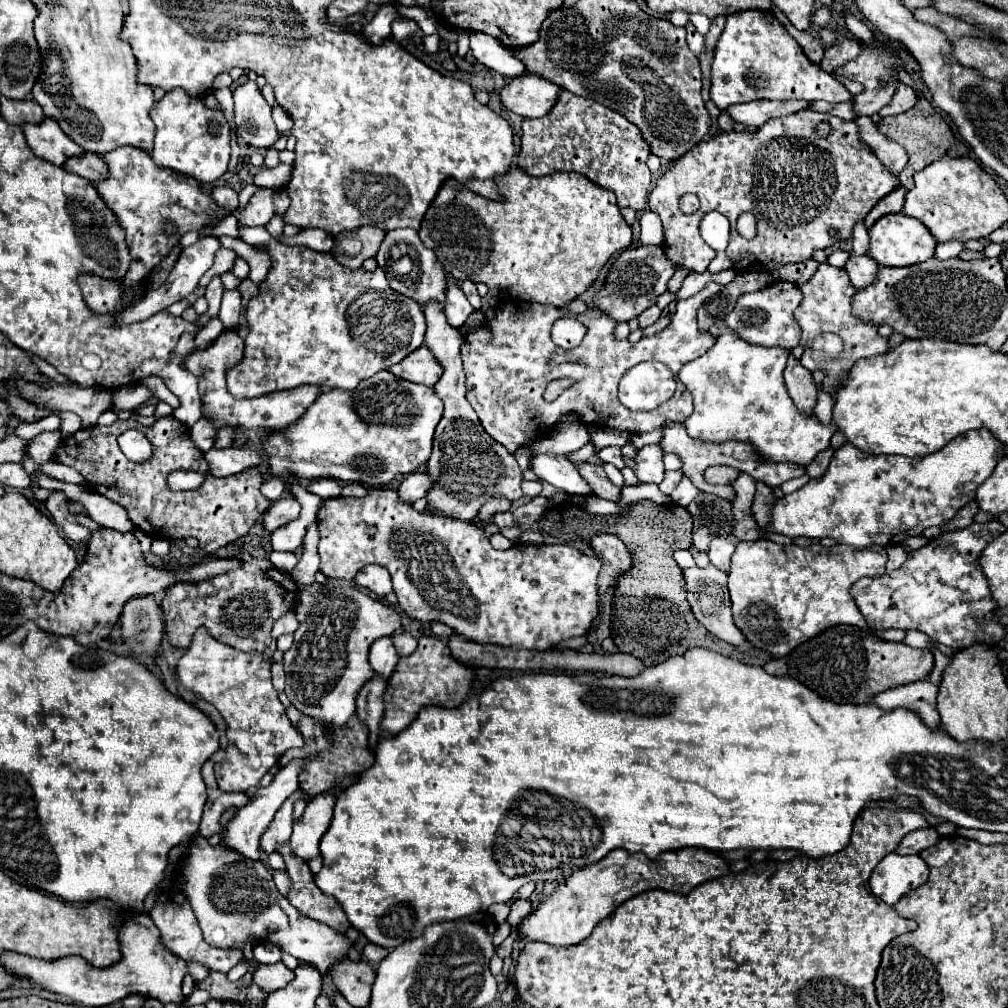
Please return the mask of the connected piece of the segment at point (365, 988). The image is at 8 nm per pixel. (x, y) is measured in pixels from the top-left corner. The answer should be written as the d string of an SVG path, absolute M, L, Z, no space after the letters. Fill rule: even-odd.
M341 959L341 963L335 963L329 969L327 977L333 979L335 987L351 1005L367 1007L371 987L375 981L375 971L367 965L367 961Z

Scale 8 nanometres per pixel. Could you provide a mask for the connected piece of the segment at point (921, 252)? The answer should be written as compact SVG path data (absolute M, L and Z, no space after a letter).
M891 213L891 215L883 215L881 219L875 221L875 225L869 229L869 257L873 257L879 265L887 265L887 267L905 267L905 265L915 265L921 261L927 261L933 257L935 245L937 241L933 239L933 235L929 235L929 229L913 219L907 217L903 213Z

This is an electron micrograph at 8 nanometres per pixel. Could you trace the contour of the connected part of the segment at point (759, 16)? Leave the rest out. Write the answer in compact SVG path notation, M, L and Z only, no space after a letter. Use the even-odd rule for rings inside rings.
M737 11L727 15L725 29L715 47L711 67L711 99L719 109L725 109L733 103L759 99L823 99L829 103L841 103L853 99L853 95L833 73L821 71L805 57L803 49L771 11Z

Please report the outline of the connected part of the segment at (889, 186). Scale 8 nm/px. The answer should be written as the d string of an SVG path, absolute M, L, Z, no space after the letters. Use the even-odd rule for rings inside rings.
M799 111L787 117L771 119L757 131L731 131L721 133L715 139L705 139L681 159L673 163L673 167L657 179L655 189L649 193L649 209L657 213L663 221L665 235L665 255L675 267L683 267L693 273L703 273L707 265L715 259L715 251L705 245L699 235L699 221L703 213L715 209L723 213L731 221L731 241L727 247L727 257L733 261L735 273L749 271L775 271L789 263L803 263L811 259L817 249L827 249L833 239L829 239L829 229L835 227L841 239L851 235L851 229L857 221L861 221L871 207L891 193L899 185L899 179L891 175L883 163L871 155L869 147L861 143L857 135L857 125L853 121L837 119L829 113L813 113ZM819 121L827 121L831 125L831 135L821 139L815 135L815 125ZM685 193L695 193L701 201L701 209L693 215L683 215L679 211L679 197ZM741 213L753 213L757 219L757 235L747 241L735 229L737 217Z

